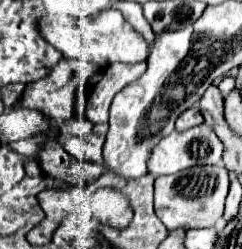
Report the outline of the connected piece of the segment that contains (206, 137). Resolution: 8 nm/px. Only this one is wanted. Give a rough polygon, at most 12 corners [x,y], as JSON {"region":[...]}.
{"region":[[206,124],[154,148],[152,176],[218,164],[224,144]]}

